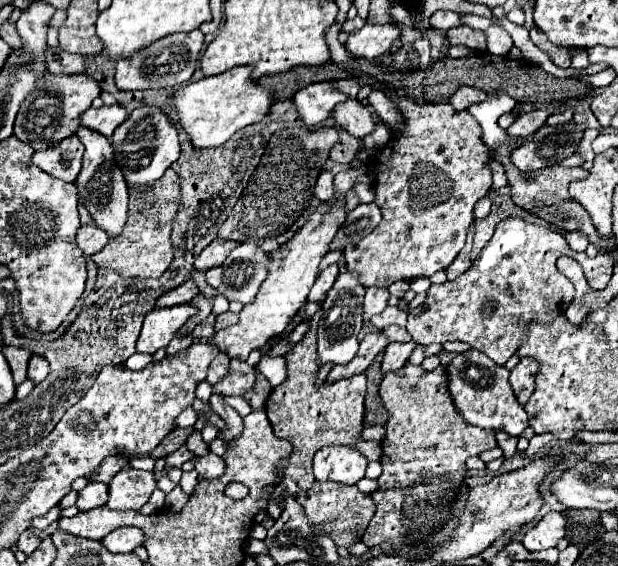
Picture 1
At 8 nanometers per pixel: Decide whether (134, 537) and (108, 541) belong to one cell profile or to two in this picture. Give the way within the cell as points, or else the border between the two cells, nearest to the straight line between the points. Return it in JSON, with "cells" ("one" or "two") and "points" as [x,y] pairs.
{"cells":"one","points":[[113,542]]}

